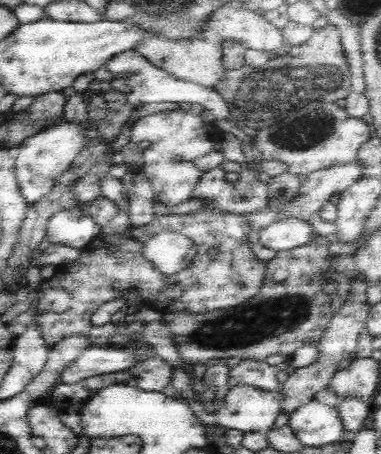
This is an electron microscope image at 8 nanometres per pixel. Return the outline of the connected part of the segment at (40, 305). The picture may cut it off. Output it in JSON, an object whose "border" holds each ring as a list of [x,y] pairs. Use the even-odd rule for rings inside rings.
{"border":[[[211,209],[211,210],[200,210],[200,211],[196,211],[196,212],[195,212],[195,213],[191,213],[191,214],[184,214],[184,215],[180,215],[180,214],[166,214],[166,215],[162,215],[162,216],[155,216],[155,217],[154,217],[154,219],[152,219],[152,221],[148,221],[148,223],[146,223],[146,225],[140,225],[140,227],[134,227],[134,226],[132,226],[132,225],[131,225],[131,226],[130,226],[130,227],[128,227],[128,229],[126,229],[126,231],[122,231],[122,233],[101,233],[101,232],[100,232],[100,233],[99,233],[99,235],[98,235],[98,236],[96,236],[96,239],[94,239],[94,241],[92,241],[92,243],[90,243],[90,245],[87,245],[87,247],[84,247],[84,248],[82,248],[82,249],[81,249],[81,253],[80,253],[80,255],[79,255],[79,257],[78,257],[78,259],[75,259],[75,260],[74,260],[74,261],[72,261],[72,262],[71,262],[71,263],[68,263],[68,264],[66,264],[66,265],[63,265],[63,266],[62,266],[62,267],[59,267],[59,268],[58,268],[58,269],[57,269],[57,272],[56,272],[56,273],[55,273],[55,275],[54,275],[54,276],[53,276],[53,277],[52,277],[52,278],[50,278],[50,279],[49,279],[49,280],[47,280],[47,281],[46,281],[46,282],[45,282],[45,284],[44,284],[44,285],[43,285],[43,286],[42,286],[42,288],[41,288],[41,290],[40,290],[40,291],[41,291],[41,293],[40,293],[40,295],[39,295],[39,298],[40,298],[40,301],[38,301],[38,303],[37,303],[37,311],[38,311],[38,315],[36,315],[36,316],[35,316],[35,319],[37,319],[37,323],[39,323],[39,325],[40,325],[40,328],[42,328],[42,336],[44,336],[44,340],[45,340],[45,341],[46,341],[46,344],[48,344],[48,348],[49,348],[49,349],[50,349],[50,348],[52,348],[52,347],[53,347],[53,346],[54,346],[54,345],[55,345],[55,344],[58,344],[58,343],[59,343],[59,342],[60,342],[60,341],[61,341],[61,340],[62,340],[62,339],[65,339],[65,338],[66,338],[66,337],[67,337],[67,336],[70,336],[70,335],[73,335],[73,334],[88,334],[88,333],[89,333],[89,332],[90,332],[90,330],[91,330],[91,327],[92,327],[92,324],[91,324],[91,322],[90,322],[90,317],[92,317],[92,315],[94,315],[94,313],[95,313],[95,312],[96,312],[96,311],[97,311],[97,310],[98,310],[98,309],[99,309],[99,308],[100,308],[100,307],[101,307],[101,305],[104,305],[104,303],[107,303],[107,302],[110,302],[110,301],[114,301],[114,300],[116,300],[116,299],[120,299],[120,300],[127,300],[127,298],[128,298],[128,295],[129,295],[129,292],[132,292],[132,291],[133,291],[133,290],[135,290],[135,291],[136,291],[136,293],[137,293],[137,294],[138,294],[138,298],[140,298],[140,299],[141,299],[141,300],[142,300],[142,303],[143,303],[143,305],[144,305],[144,306],[145,306],[145,307],[148,307],[148,308],[152,308],[152,309],[155,309],[155,310],[156,310],[156,311],[160,311],[160,312],[161,312],[161,313],[167,313],[167,314],[170,314],[170,313],[188,313],[188,314],[189,314],[189,315],[210,315],[210,313],[214,313],[214,311],[228,311],[228,310],[233,310],[233,309],[234,309],[234,307],[240,307],[240,306],[242,306],[242,305],[244,305],[244,303],[250,303],[250,301],[251,301],[251,300],[252,300],[252,299],[254,299],[254,298],[256,298],[256,297],[257,297],[257,296],[258,296],[258,293],[260,293],[260,291],[261,291],[261,289],[262,289],[262,285],[264,285],[264,281],[265,281],[265,279],[266,279],[266,271],[267,271],[267,267],[268,267],[268,262],[265,262],[265,261],[264,261],[264,260],[260,260],[260,259],[258,259],[258,258],[257,258],[257,257],[256,257],[256,255],[255,255],[255,254],[254,254],[254,253],[253,253],[253,251],[252,251],[252,248],[251,248],[251,245],[250,245],[250,244],[251,244],[251,243],[250,243],[250,242],[249,242],[249,240],[248,240],[248,235],[250,235],[250,231],[252,231],[252,228],[251,228],[251,227],[250,227],[250,224],[249,224],[249,221],[248,221],[248,220],[247,220],[247,217],[246,217],[246,216],[245,216],[245,215],[236,215],[236,214],[233,214],[233,213],[228,213],[228,212],[225,212],[225,213],[223,213],[223,212],[222,212],[222,211],[221,211],[221,212],[219,212],[219,211],[217,211],[217,210],[216,210],[216,209]],[[160,231],[173,231],[173,232],[178,232],[178,233],[183,233],[183,234],[184,234],[184,235],[185,235],[185,236],[186,236],[186,237],[188,237],[188,239],[190,239],[190,240],[192,240],[192,243],[194,243],[194,244],[196,244],[196,253],[197,253],[197,254],[196,254],[196,255],[195,255],[195,258],[194,258],[194,259],[193,259],[193,260],[192,260],[192,262],[191,262],[191,263],[190,263],[190,265],[188,265],[188,267],[186,267],[186,269],[184,269],[184,270],[182,270],[182,271],[178,271],[178,273],[176,273],[176,275],[172,275],[172,276],[166,276],[166,277],[165,277],[165,276],[164,276],[164,275],[162,275],[162,273],[159,273],[159,272],[158,272],[158,269],[156,269],[156,268],[154,268],[154,265],[153,265],[153,264],[152,264],[152,262],[150,262],[150,261],[148,261],[148,259],[146,259],[146,257],[144,257],[144,255],[143,255],[143,246],[144,246],[144,245],[145,245],[145,243],[146,243],[146,241],[148,241],[148,239],[150,239],[150,238],[151,238],[151,237],[152,237],[152,236],[153,236],[153,235],[156,235],[156,233],[158,233],[158,232],[160,232]],[[142,257],[143,257],[143,258],[145,258],[145,259],[146,259],[146,261],[144,261],[144,262],[143,262],[143,263],[141,263],[141,264],[140,264],[140,265],[137,265],[137,264],[136,264],[136,261],[137,261],[137,259],[140,259],[140,261],[142,261]]]}

